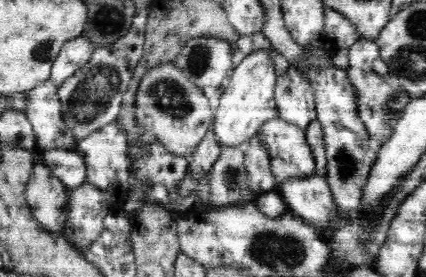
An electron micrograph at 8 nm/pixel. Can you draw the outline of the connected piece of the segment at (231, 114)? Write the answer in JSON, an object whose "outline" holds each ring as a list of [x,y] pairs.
{"outline":[[[265,46],[254,52],[234,68],[231,81],[220,96],[214,109],[213,132],[222,148],[226,146],[244,146],[255,135],[260,125],[272,118],[278,118],[275,100],[275,85],[278,77],[272,64],[272,47]]]}

